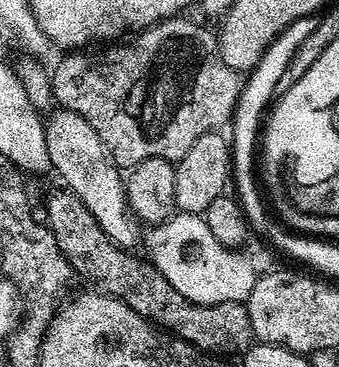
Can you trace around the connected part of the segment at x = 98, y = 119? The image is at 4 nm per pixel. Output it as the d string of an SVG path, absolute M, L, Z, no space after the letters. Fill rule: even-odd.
M184 16L163 18L160 22L155 22L152 26L147 26L144 30L139 31L135 36L124 40L129 40L129 42L121 41L119 44L105 45L103 48L97 49L100 50L97 54L88 54L92 52L65 53L63 55L64 59L57 64L56 70L53 69L51 71L51 97L55 100L57 98L60 101L57 103L63 109L82 116L82 120L86 120L90 124L90 128L94 128L94 132L98 132L104 149L108 151L108 155L111 156L117 167L131 168L142 164L142 160L150 160L151 158L165 158L167 162L175 164L179 162L182 156L186 156L186 152L190 152L190 148L197 142L198 136L206 136L219 131L231 123L232 114L236 111L236 102L240 98L242 89L241 75L222 60L217 35L213 31L211 34L210 31L211 29L208 26L199 27L195 24L190 24L190 20Z

